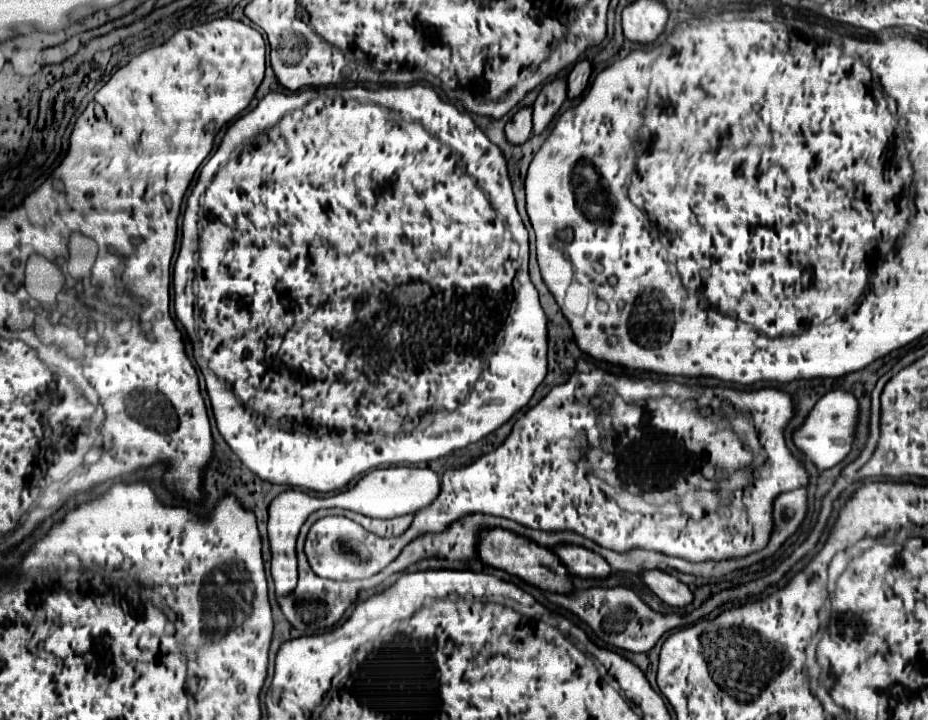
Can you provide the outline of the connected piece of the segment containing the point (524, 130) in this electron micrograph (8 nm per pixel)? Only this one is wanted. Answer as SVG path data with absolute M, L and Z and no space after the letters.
M531 108L519 110L513 116L513 120L507 122L505 136L507 136L507 142L511 142L515 146L519 146L531 138Z

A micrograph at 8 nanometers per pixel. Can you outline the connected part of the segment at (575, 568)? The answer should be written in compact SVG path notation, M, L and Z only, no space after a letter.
M567 544L567 548L555 548L555 554L567 564L567 568L581 578L607 578L611 576L609 564L595 552L587 548L575 548Z

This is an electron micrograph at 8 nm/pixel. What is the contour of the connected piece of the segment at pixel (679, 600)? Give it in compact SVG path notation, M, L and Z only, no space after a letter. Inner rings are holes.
M645 570L641 572L643 582L669 606L673 608L685 608L693 602L693 590L679 582L677 578L673 578L667 572L659 572L659 570Z

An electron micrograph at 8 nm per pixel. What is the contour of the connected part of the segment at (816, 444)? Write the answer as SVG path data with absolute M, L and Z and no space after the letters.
M831 390L827 392L811 410L809 418L801 428L795 430L793 442L797 448L801 448L819 470L829 470L837 464L841 464L847 454L851 452L855 432L857 432L857 422L859 422L859 400L845 390Z

